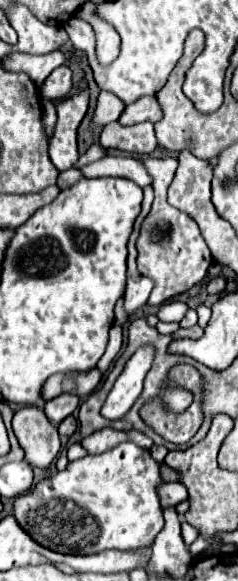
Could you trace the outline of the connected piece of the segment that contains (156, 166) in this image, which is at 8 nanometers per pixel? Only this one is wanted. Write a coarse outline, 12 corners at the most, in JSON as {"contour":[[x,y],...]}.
{"contour":[[145,158],[155,202],[137,268],[151,306],[207,276],[213,256],[197,222],[165,202],[177,158]]}

